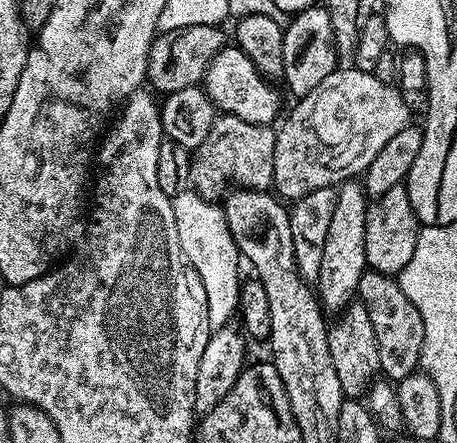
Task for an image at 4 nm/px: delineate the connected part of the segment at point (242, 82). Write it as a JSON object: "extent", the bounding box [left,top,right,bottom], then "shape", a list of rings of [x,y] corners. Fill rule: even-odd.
{"extent":[201,43,280,125],"shape":[[[228,43],[221,51],[217,51],[201,82],[201,88],[207,92],[220,114],[258,125],[271,125],[274,117],[280,116],[279,93],[271,85],[274,84],[262,77],[257,67],[253,67],[253,59],[249,59],[249,55],[245,55],[245,51],[241,51],[234,43]]]}

